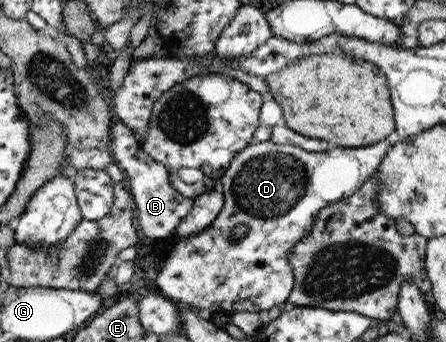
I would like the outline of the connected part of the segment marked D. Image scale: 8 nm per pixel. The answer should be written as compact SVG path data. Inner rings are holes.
M381 140L361 148L328 146L321 151L307 152L291 144L273 144L271 141L250 142L242 148L222 172L218 187L223 204L211 224L189 238L181 238L172 244L156 284L167 299L193 308L205 308L210 313L261 312L278 304L286 304L294 278L287 256L297 240L305 236L313 226L315 214L335 200L341 200L354 192L373 174L391 147L391 140ZM245 224L245 235L229 245L228 232L237 225Z

